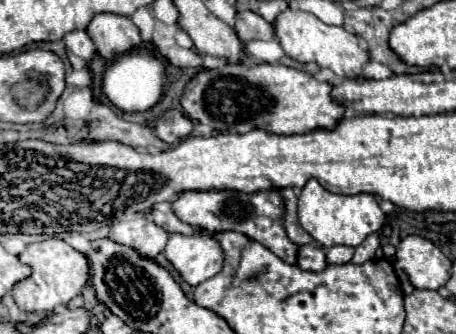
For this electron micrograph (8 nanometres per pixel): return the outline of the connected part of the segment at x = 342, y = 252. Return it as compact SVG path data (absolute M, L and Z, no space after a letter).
M338 245L338 247L326 249L324 253L326 253L326 263L328 263L328 265L344 265L344 263L350 263L350 261L352 261L354 249L352 249L352 247Z

